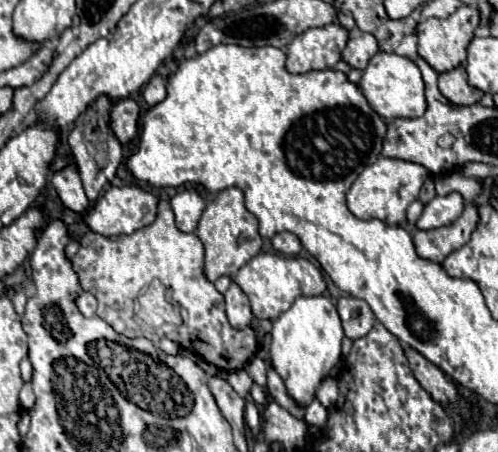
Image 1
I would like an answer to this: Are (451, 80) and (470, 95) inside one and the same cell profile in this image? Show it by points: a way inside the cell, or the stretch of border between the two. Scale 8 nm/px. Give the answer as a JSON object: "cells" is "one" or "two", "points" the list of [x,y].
{"cells":"one","points":[[468,93]]}

